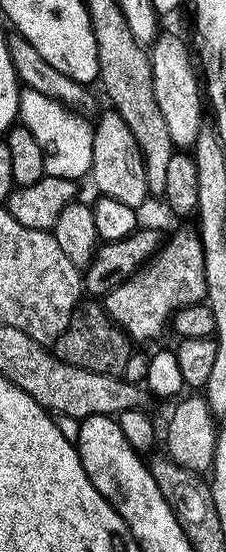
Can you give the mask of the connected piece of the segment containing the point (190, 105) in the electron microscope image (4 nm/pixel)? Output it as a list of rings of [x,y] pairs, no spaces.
[[[159,34],[157,42],[150,51],[152,61],[152,77],[156,105],[160,105],[160,113],[164,113],[164,125],[168,125],[169,142],[175,143],[178,149],[194,149],[201,135],[202,103],[204,105],[204,87],[198,84],[198,75],[194,72],[194,63],[190,60],[190,51],[186,43],[178,35]]]

